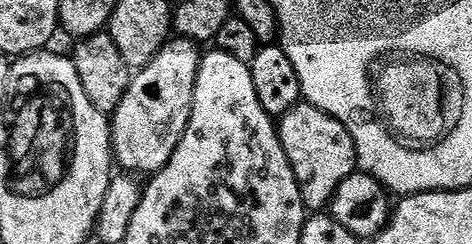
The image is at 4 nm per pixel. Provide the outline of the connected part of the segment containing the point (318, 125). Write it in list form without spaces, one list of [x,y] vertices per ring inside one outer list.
[[[300,101],[278,120],[279,140],[291,162],[299,182],[303,203],[308,212],[323,213],[330,208],[331,198],[337,193],[341,181],[357,170],[357,153],[349,129],[329,113],[311,103]]]

